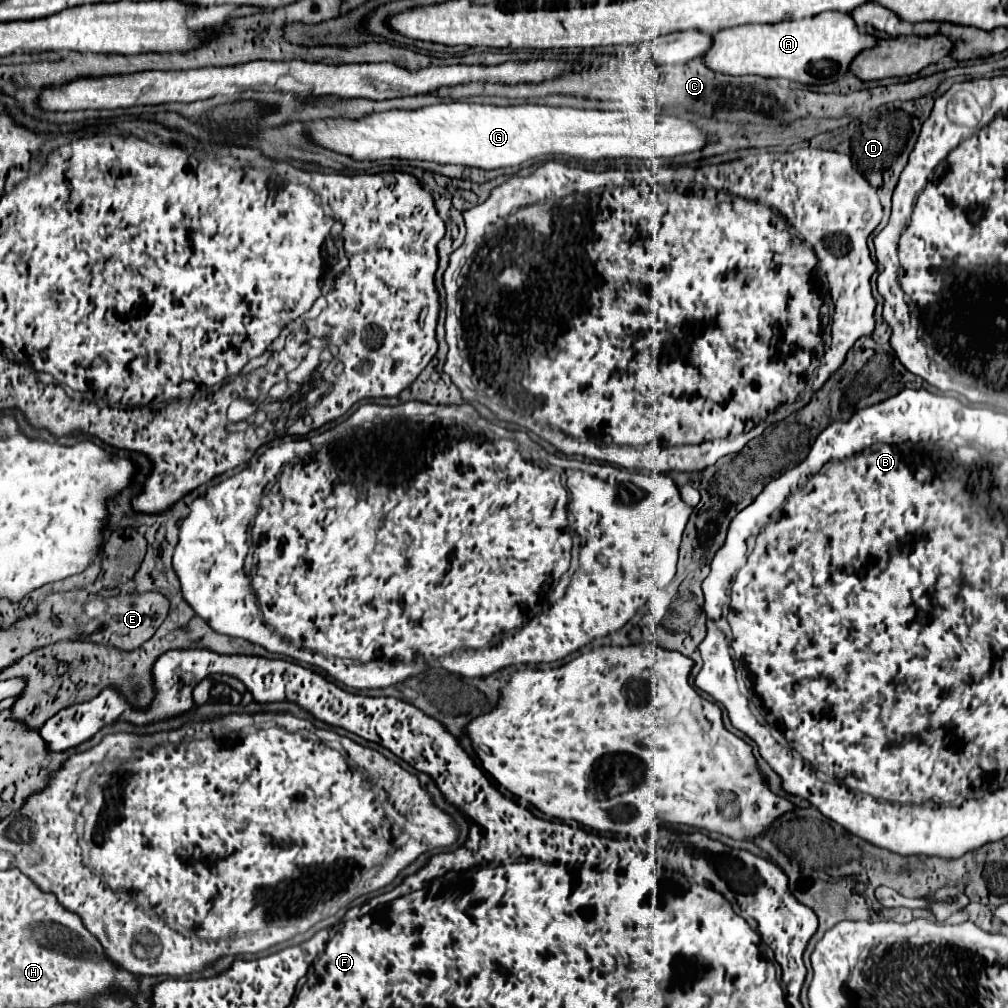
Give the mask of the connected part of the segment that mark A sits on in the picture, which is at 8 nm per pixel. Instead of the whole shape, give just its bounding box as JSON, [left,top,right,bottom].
[701,13,877,85]

